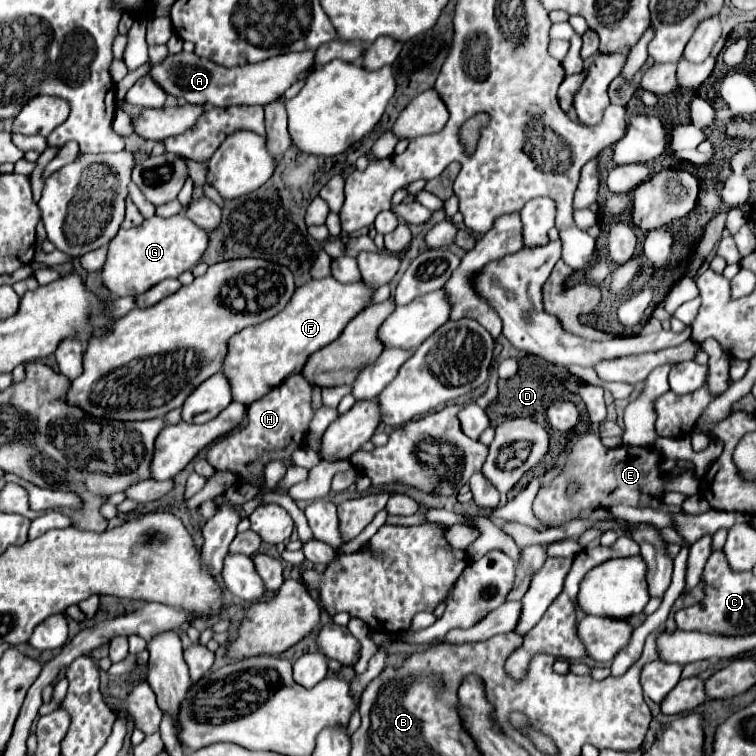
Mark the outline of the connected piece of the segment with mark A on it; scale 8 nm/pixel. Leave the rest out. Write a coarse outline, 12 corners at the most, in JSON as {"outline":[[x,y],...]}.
{"outline":[[315,51],[221,67],[169,55],[151,77],[173,97],[267,105],[313,67]]}

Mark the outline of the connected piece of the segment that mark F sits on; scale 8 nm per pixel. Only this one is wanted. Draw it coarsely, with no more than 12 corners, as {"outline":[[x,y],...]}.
{"outline":[[311,279],[233,335],[223,373],[249,405],[301,373],[371,303],[363,279]]}

